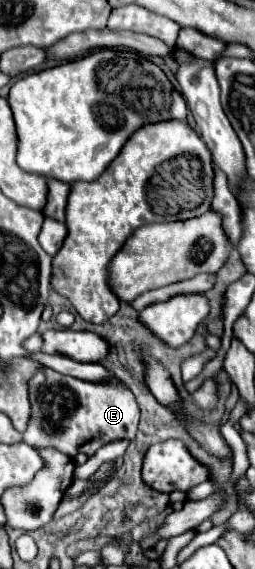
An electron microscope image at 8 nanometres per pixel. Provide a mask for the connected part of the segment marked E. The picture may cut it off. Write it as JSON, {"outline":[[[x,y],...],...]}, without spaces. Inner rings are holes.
{"outline":[[[40,365],[40,369],[28,379],[28,391],[32,415],[22,433],[22,443],[34,449],[52,447],[68,457],[76,457],[78,453],[92,457],[100,447],[116,439],[132,441],[136,437],[140,409],[122,381],[116,385],[96,385]]]}

